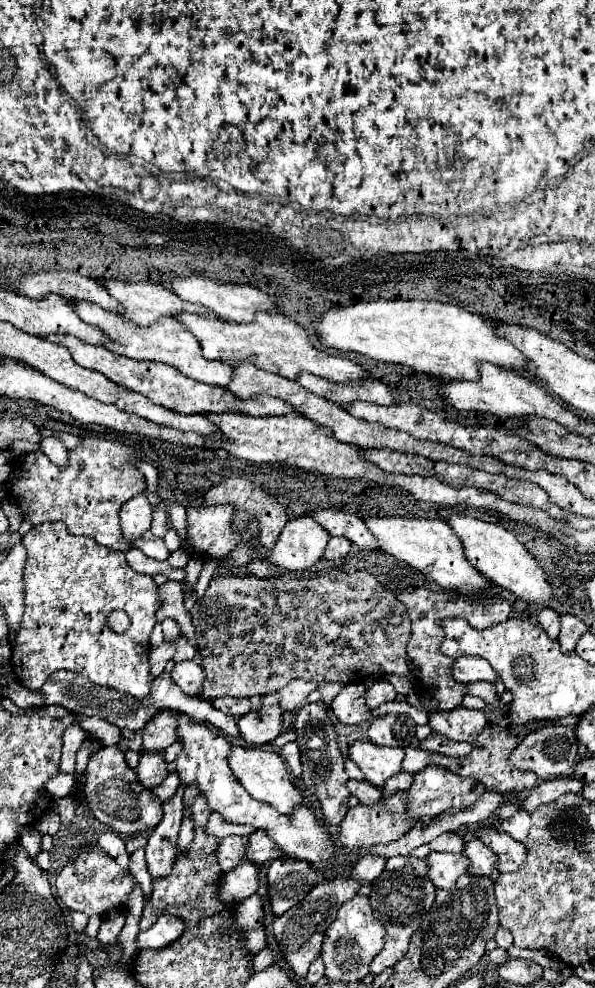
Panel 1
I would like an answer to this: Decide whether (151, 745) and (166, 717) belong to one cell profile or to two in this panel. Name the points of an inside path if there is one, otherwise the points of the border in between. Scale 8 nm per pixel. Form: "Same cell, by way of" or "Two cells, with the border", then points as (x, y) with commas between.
Same cell, by way of (156, 732)

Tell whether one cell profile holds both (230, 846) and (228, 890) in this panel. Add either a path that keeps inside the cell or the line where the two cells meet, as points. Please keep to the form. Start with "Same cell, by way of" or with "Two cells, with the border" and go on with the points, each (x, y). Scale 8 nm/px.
Two cells, with the border (224, 873), (228, 873), (229, 871), (231, 871), (231, 869), (233, 869), (233, 867), (236, 867), (242, 860), (244, 860)

